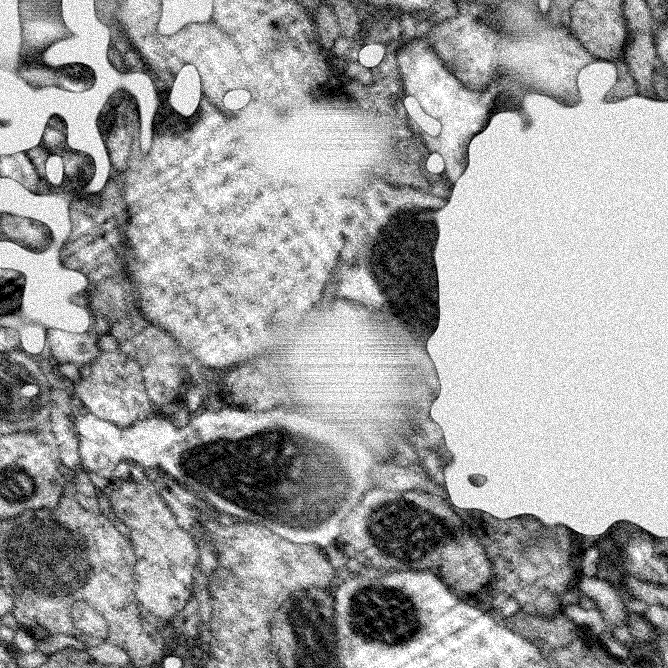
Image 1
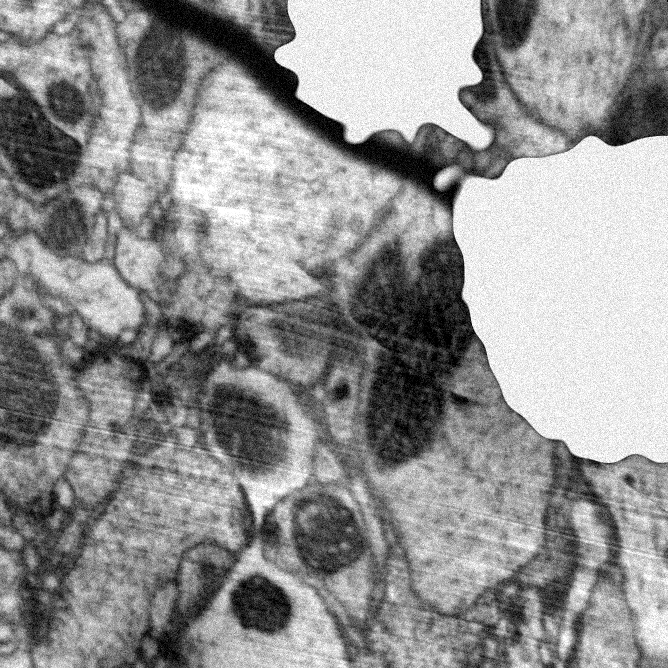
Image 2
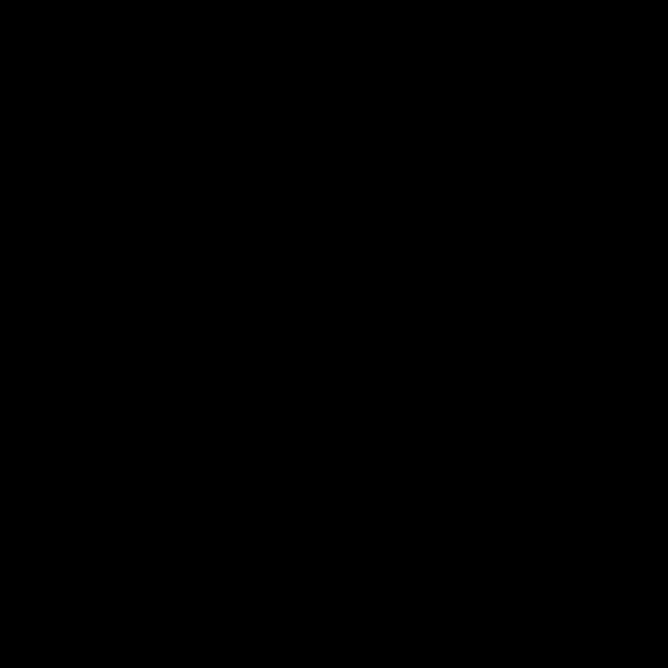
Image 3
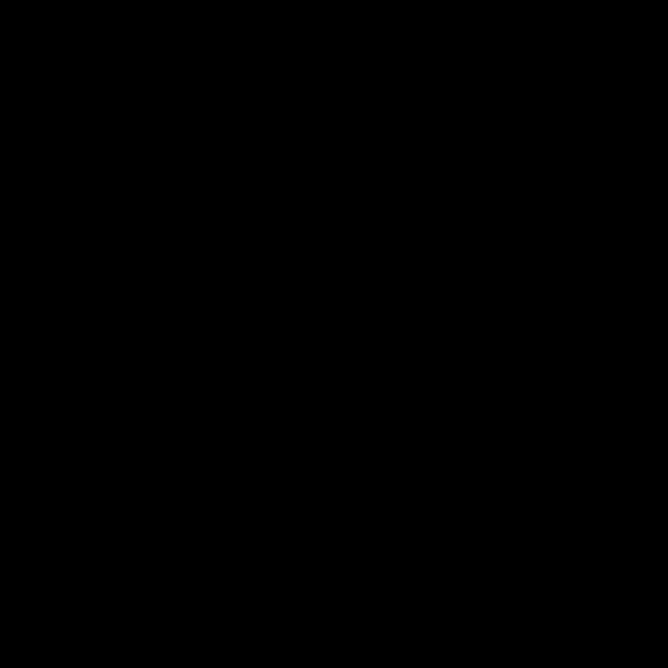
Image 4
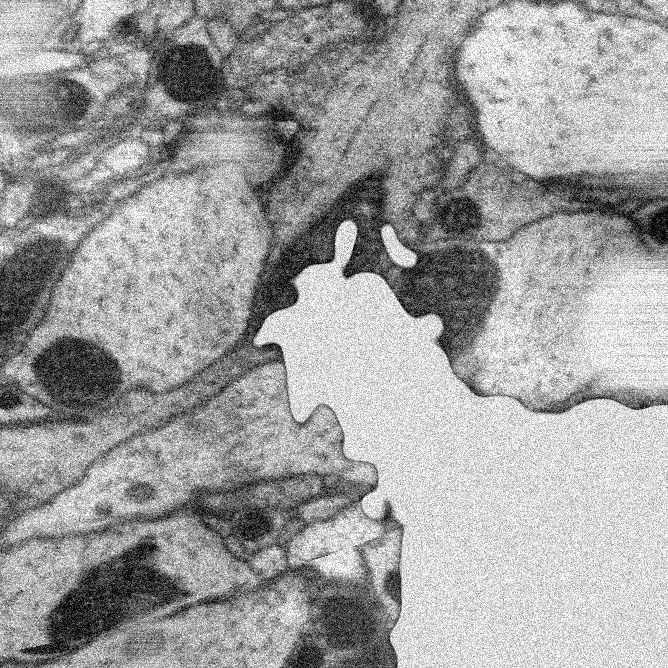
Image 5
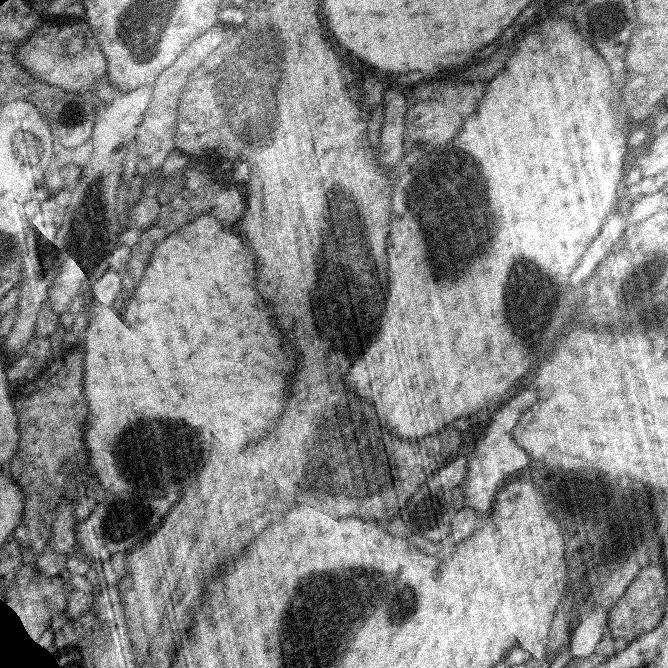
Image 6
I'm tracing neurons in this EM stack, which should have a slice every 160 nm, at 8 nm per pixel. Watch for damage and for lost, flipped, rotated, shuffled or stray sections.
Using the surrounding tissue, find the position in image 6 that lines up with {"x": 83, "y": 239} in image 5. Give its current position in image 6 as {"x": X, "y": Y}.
{"x": 97, "y": 350}

